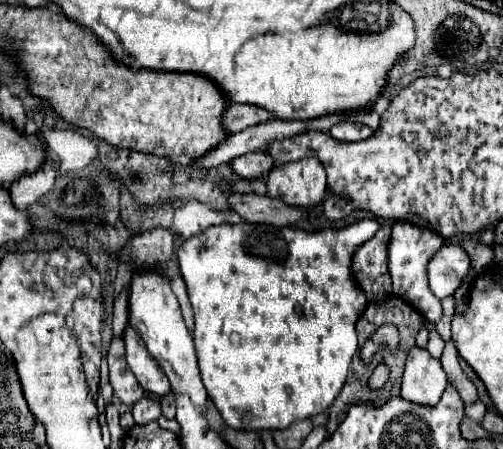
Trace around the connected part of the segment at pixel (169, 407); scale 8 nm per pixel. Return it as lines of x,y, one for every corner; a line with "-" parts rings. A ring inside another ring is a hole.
167,393
167,395
161,397
161,409
163,409
163,415
167,419
175,417
175,397
171,393

